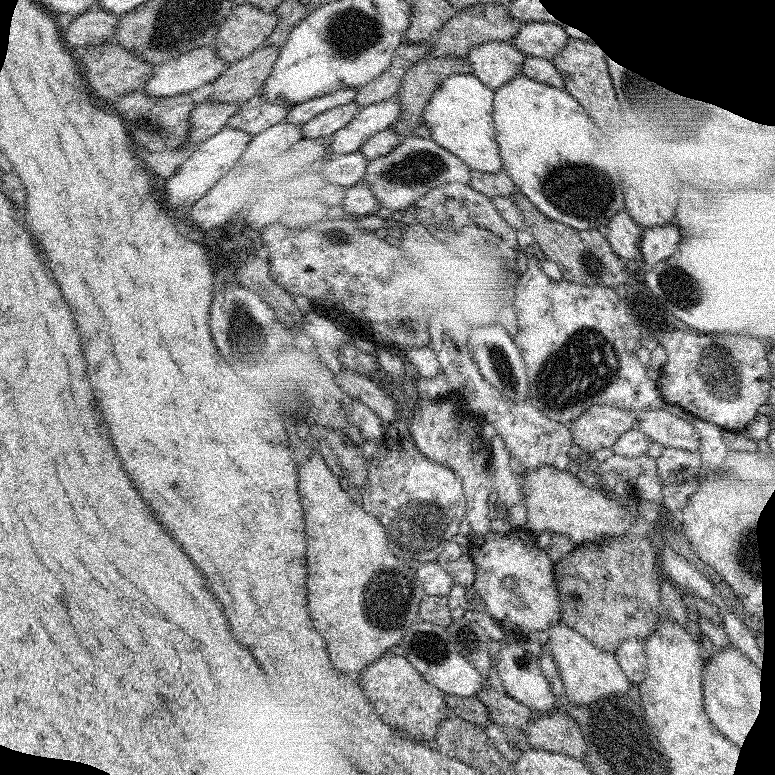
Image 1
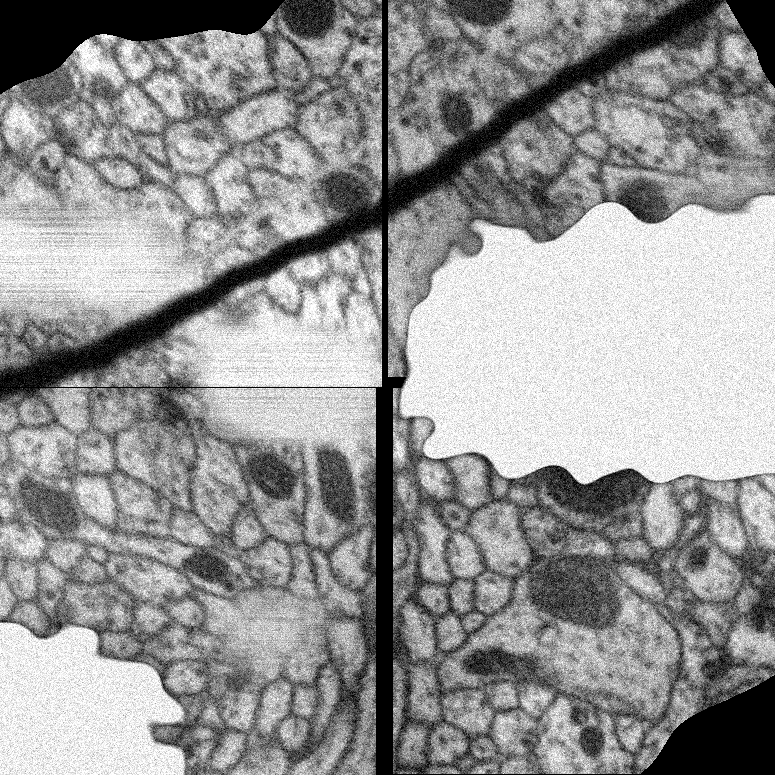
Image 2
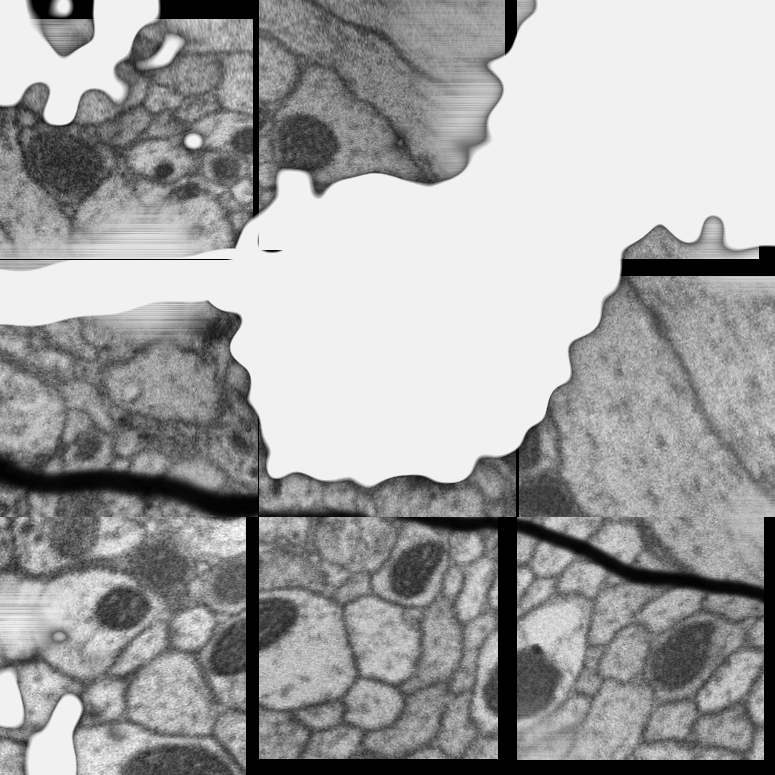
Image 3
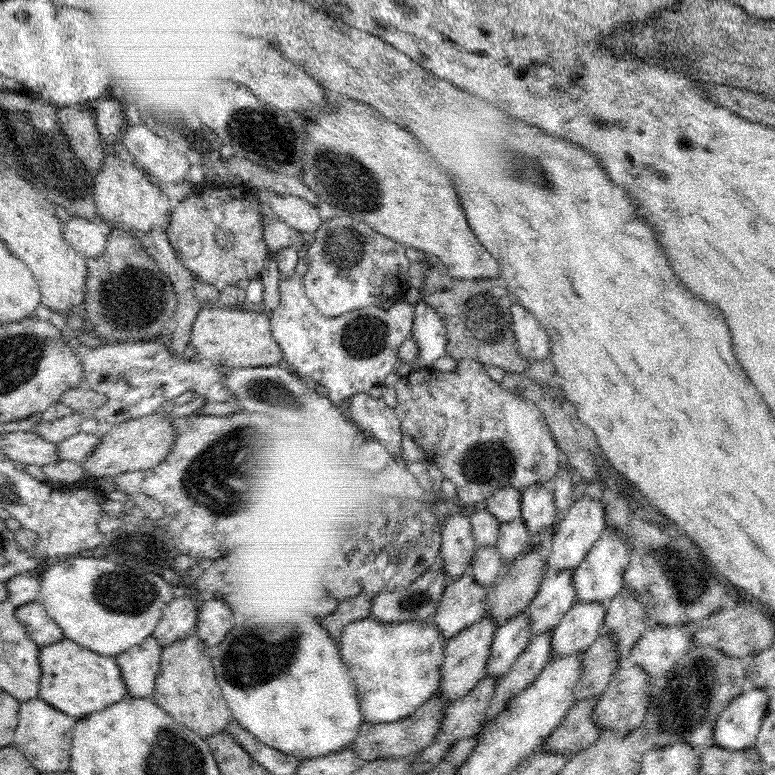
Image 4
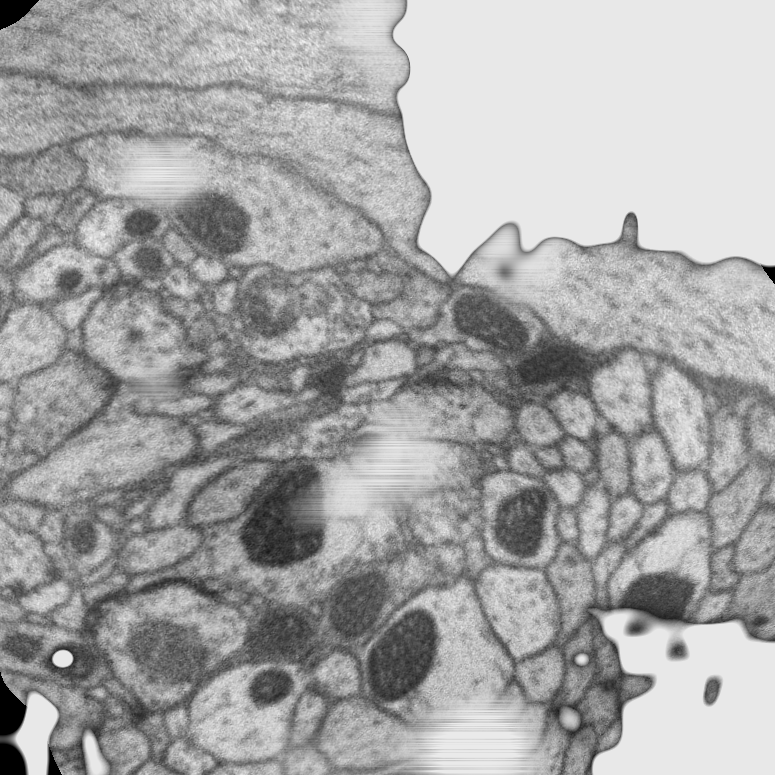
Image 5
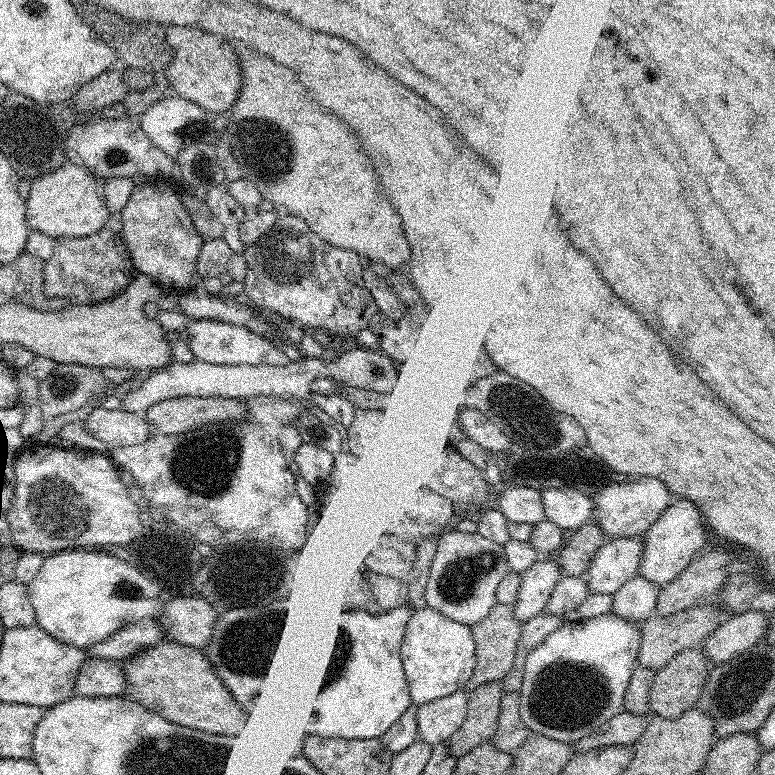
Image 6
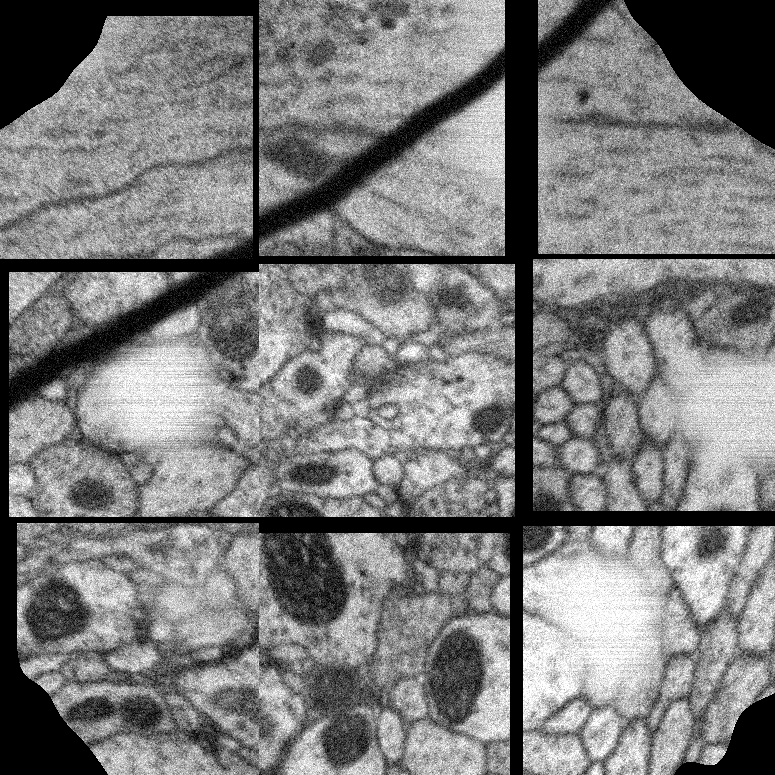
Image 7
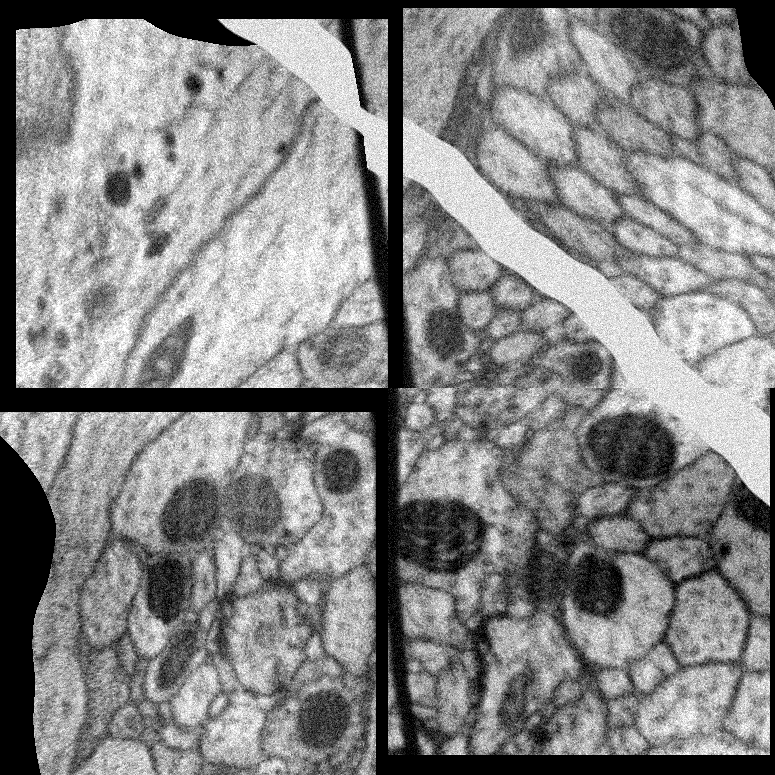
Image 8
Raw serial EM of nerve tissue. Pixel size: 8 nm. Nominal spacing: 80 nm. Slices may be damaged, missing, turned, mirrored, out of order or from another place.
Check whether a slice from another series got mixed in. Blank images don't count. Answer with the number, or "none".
2

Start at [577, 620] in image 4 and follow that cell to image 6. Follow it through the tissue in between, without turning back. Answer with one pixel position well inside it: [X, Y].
[634, 602]

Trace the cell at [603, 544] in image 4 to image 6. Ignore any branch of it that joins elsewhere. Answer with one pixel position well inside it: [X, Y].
[671, 545]

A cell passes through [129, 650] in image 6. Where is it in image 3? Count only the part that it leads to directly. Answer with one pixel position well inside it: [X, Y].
[149, 645]

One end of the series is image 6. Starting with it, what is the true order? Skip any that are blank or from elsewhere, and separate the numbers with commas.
6, 5, 3, 1, 7, 8, 4

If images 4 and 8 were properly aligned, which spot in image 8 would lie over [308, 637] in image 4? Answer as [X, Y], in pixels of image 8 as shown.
[610, 411]

